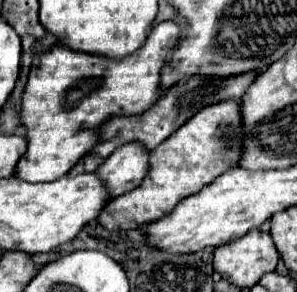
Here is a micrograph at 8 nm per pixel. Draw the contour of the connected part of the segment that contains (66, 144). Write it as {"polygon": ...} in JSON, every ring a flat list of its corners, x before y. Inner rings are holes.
{"polygon":[[173,20,159,22,147,36,147,42,127,58,107,58,99,54,75,52,65,46,55,46,49,52,33,60,29,80,23,92,23,104,19,112,21,124,27,127,27,144,29,150,23,154,23,160,17,164,17,176,27,182,51,182,65,176,77,160,81,160,99,140,99,128,111,116,117,114,137,114,147,112,157,104,163,94,161,88,161,68,167,54,179,42,179,24]]}

